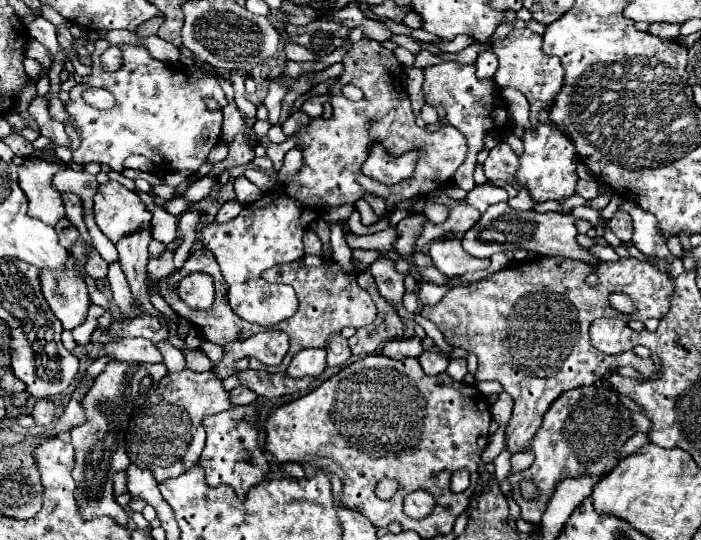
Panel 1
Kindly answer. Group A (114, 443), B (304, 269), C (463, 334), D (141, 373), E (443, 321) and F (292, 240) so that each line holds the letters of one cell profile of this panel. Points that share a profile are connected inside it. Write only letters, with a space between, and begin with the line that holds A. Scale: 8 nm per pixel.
A D
B
C E
F

